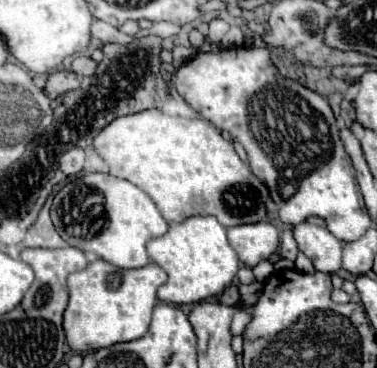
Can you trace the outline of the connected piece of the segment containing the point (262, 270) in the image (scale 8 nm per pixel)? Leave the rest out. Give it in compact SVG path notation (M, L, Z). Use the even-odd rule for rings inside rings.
M261 261L261 263L257 263L257 265L253 267L253 273L255 273L257 281L263 283L263 281L273 273L273 265L271 265L269 261Z

